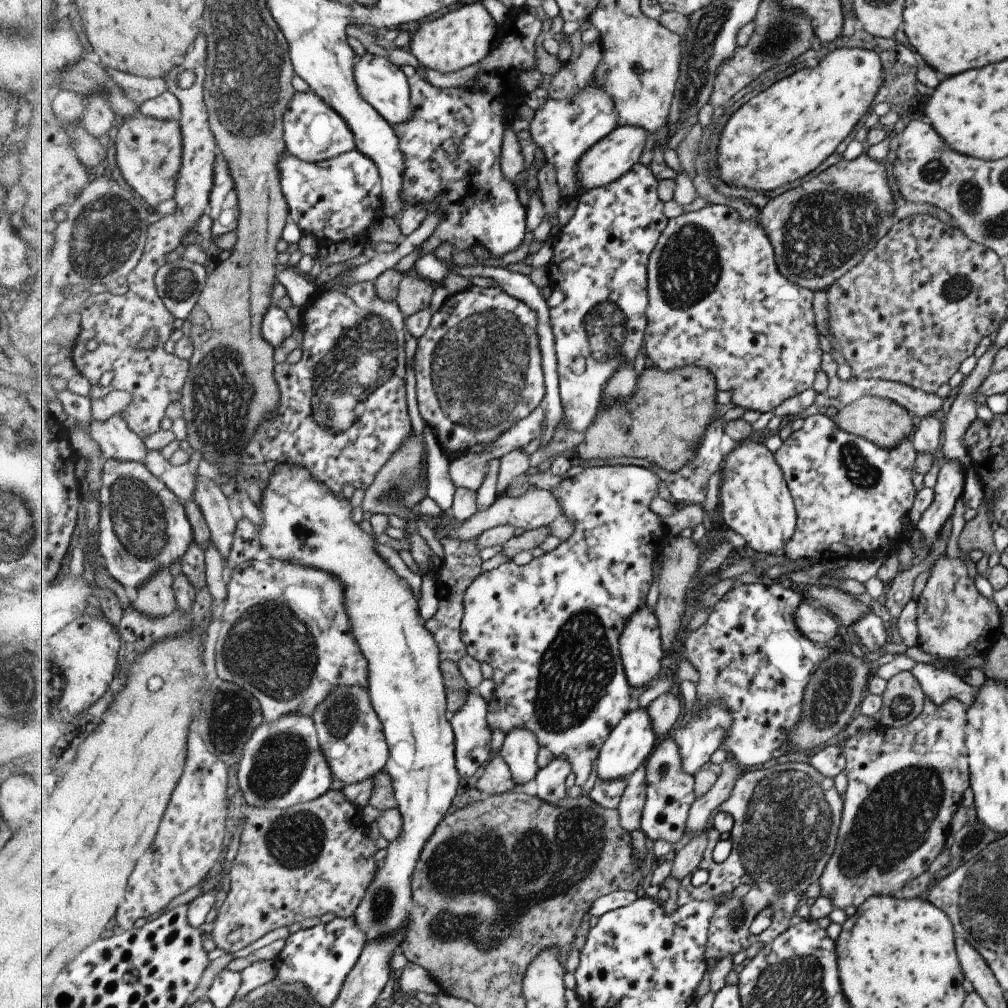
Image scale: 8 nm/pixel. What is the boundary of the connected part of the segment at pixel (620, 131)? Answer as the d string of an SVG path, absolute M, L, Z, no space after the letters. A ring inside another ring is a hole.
M617 127L605 139L594 144L578 162L576 174L580 185L585 190L607 186L622 178L641 160L643 146L647 142L647 132L643 127Z

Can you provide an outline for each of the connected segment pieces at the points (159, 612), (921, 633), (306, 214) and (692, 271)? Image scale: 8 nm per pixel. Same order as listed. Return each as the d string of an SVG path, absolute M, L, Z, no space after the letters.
M165 567L155 572L137 591L134 607L150 617L170 615L178 607L174 591L174 576Z
M945 554L929 567L928 576L923 590L916 600L916 627L918 630L919 648L931 656L937 656L941 666L947 660L965 658L969 655L981 655L989 652L1000 635L1000 612L998 605L991 599L983 597L975 588L975 576L977 576L975 563L968 555L958 558L947 558Z
M358 148L353 151L339 155L334 159L310 163L301 160L287 151L279 157L279 166L282 177L282 189L286 196L290 218L293 219L305 234L312 234L318 242L329 241L331 243L342 240L354 240L367 236L369 226L375 218L381 218L385 213L381 210L384 206L382 200L382 174L376 162Z
M707 204L706 207L698 211L683 213L670 219L667 228L663 231L662 238L658 240L658 246L651 253L648 264L650 306L646 313L649 326L643 349L655 365L659 365L659 368L666 371L687 365L710 369L718 381L718 390L732 392L731 406L741 406L747 410L763 413L774 411L786 400L797 396L805 389L809 389L813 378L815 378L815 372L819 370L821 350L819 350L819 338L815 332L815 322L813 322L813 312L811 312L811 294L813 291L795 284L779 270L774 244L760 225L760 216L761 213L758 212L752 220L743 220L741 214L729 206Z

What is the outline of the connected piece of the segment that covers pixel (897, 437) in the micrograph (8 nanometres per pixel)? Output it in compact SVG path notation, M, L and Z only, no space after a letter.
M862 396L839 408L833 417L834 423L846 433L864 438L882 449L892 449L901 439L911 436L916 420L904 408L892 400L878 396Z

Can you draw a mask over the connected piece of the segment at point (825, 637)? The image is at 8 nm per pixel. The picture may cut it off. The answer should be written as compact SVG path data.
M801 602L794 617L799 632L815 644L819 644L819 642L825 644L838 631L841 631L841 628L838 628L831 616L827 616L825 612L814 609L806 603Z

